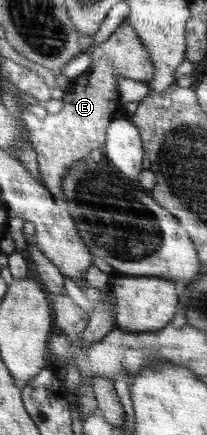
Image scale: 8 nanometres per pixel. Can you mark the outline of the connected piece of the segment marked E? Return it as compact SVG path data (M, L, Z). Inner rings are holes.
M126 18L106 41L93 45L87 52L92 56L90 69L70 80L70 86L62 98L64 108L59 113L48 113L45 119L38 119L27 110L22 114L22 120L30 133L30 145L37 153L38 170L43 183L59 200L63 195L62 180L68 168L79 160L86 159L92 149L103 149L110 121L122 104L118 80L128 78L148 83L155 72L148 50L145 50L145 45L142 45Z

